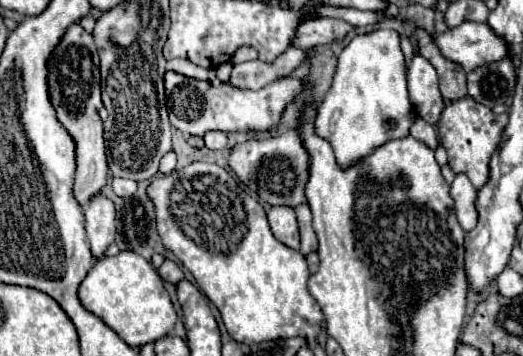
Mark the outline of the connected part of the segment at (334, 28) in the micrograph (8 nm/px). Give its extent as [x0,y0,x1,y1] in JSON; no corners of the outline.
[290,19,352,49]

